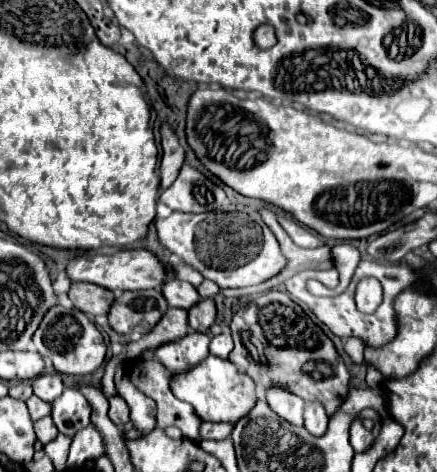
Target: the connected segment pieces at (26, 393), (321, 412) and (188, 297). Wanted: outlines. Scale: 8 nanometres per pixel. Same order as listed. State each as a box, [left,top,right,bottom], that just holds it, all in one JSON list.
[[9,382,33,400],[305,402,329,436],[161,280,199,310]]

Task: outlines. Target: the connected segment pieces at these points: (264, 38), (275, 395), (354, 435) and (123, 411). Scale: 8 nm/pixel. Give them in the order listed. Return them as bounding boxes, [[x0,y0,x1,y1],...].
[[253,24,277,50],[267,388,305,426],[349,418,375,452],[109,394,129,428]]

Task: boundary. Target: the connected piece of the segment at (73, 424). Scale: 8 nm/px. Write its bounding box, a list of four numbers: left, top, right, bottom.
[51,388,92,438]

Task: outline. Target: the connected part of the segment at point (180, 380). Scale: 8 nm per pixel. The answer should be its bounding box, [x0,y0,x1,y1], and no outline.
[171,356,255,422]

